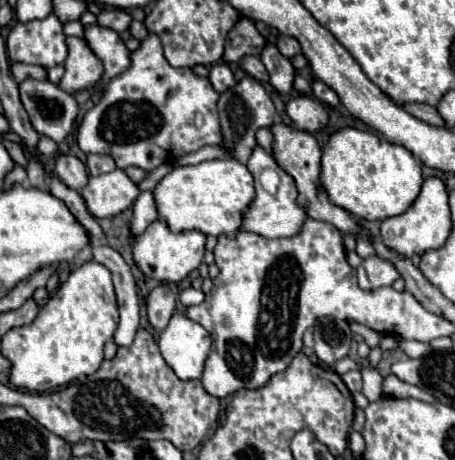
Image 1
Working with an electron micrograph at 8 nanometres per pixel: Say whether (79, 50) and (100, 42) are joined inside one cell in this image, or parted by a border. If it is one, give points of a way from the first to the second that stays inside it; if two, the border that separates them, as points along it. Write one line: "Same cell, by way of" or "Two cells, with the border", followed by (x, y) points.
Two cells, with the border (72, 94), (92, 87), (100, 81), (104, 73), (103, 63), (91, 51), (87, 40), (84, 38)

